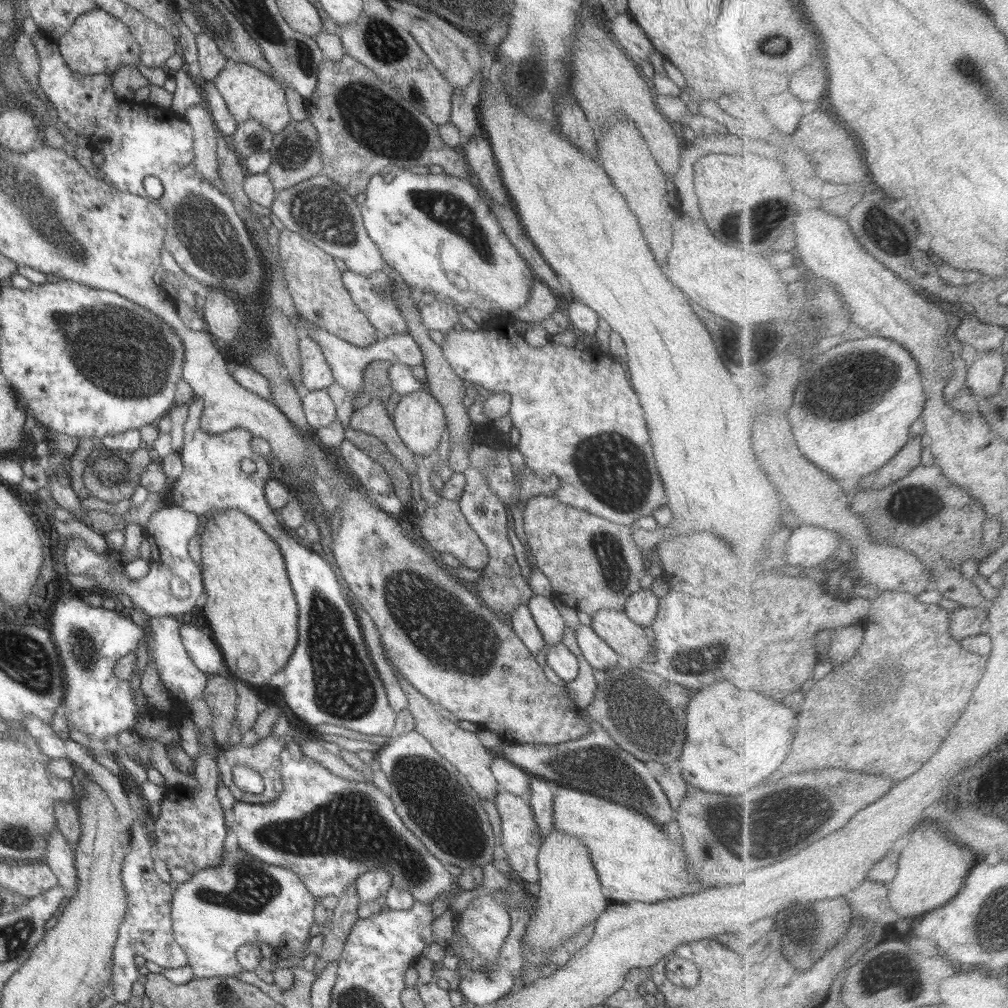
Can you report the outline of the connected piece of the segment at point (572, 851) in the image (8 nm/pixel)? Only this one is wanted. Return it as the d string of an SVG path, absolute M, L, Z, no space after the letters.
M556 829L543 838L537 857L539 869L538 886L540 892L534 898L534 916L522 936L522 953L526 964L522 966L524 976L516 976L516 985L510 991L516 991L524 985L539 980L540 968L548 964L548 951L562 945L562 940L576 931L582 931L588 923L594 922L606 910L608 898L602 892L602 883L598 880L597 871L590 859L590 850L583 845L582 840L574 836L564 835Z

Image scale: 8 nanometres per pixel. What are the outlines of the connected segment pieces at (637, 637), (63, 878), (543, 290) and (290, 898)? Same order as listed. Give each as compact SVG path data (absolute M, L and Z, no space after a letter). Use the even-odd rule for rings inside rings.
M602 609L592 616L592 630L620 656L629 658L634 666L644 662L654 650L654 643L624 610Z
M59 831L52 833L43 862L53 871L60 886L76 892L78 880L74 858L74 846Z
M538 278L530 285L530 299L526 306L514 309L510 312L516 318L517 323L525 326L532 321L542 321L549 318L558 308L558 296Z
M240 848L223 852L217 868L203 869L195 873L186 883L180 883L173 891L171 919L176 942L188 956L188 965L194 973L193 980L217 977L236 977L243 972L237 961L240 947L248 943L263 942L274 949L274 953L290 949L298 956L310 954L306 939L310 940L310 928L314 926L316 898L289 869L265 864L246 855Z

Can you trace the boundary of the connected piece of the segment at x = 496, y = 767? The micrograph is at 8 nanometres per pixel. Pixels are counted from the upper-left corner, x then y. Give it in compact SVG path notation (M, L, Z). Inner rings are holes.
M495 752L490 762L490 770L494 778L501 784L502 790L516 796L528 797L530 777L524 769L518 768L514 762L502 758Z

